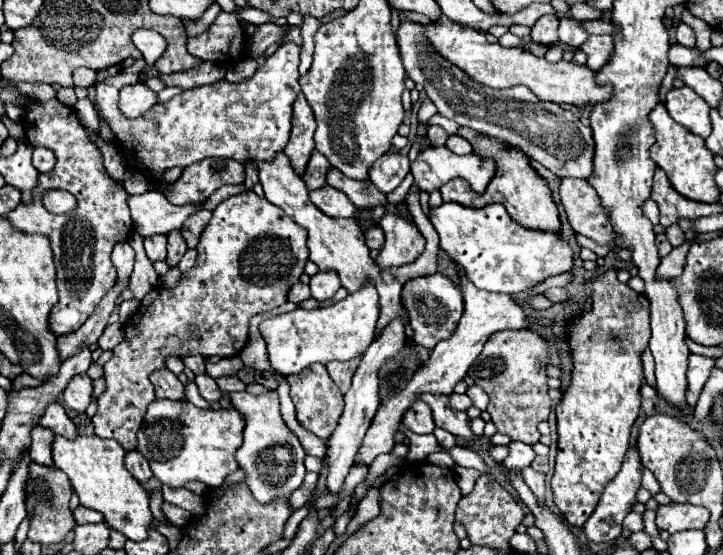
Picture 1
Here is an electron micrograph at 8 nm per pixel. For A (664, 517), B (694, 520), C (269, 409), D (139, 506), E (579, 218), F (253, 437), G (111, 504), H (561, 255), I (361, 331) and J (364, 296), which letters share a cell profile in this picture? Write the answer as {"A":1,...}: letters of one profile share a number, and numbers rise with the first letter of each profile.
{"A":1,"B":1,"C":2,"D":3,"E":4,"F":2,"G":3,"H":5,"I":6,"J":6}

